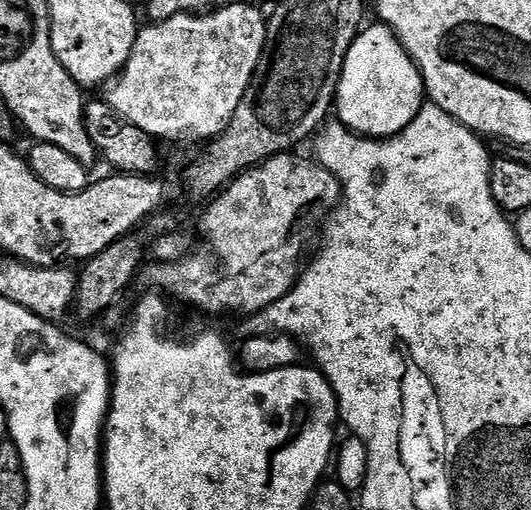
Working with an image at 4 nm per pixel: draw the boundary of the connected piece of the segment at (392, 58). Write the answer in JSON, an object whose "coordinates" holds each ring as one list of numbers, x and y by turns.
{"coordinates":[[385,24,363,27,346,55,338,83,336,116,345,128,360,136,385,138,403,132,422,109,426,83,412,57,402,49,398,35]]}

